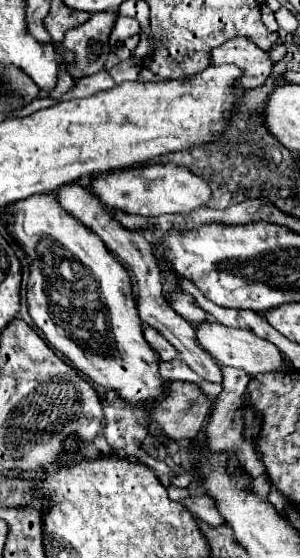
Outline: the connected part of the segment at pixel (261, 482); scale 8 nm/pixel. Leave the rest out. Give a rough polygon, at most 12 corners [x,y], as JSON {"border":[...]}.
{"border":[[266,474],[252,481],[253,492],[268,496],[271,482]]}

